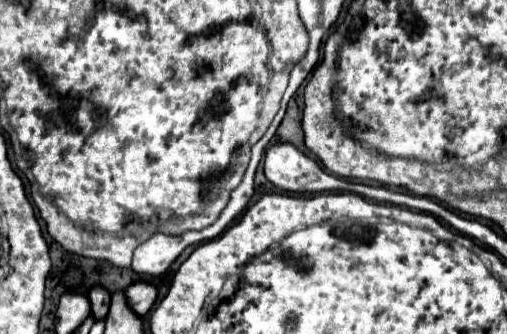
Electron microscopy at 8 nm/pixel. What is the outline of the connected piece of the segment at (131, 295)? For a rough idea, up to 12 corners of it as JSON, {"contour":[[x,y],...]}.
{"contour":[[134,283],[126,289],[128,307],[142,317],[156,299],[156,287]]}

